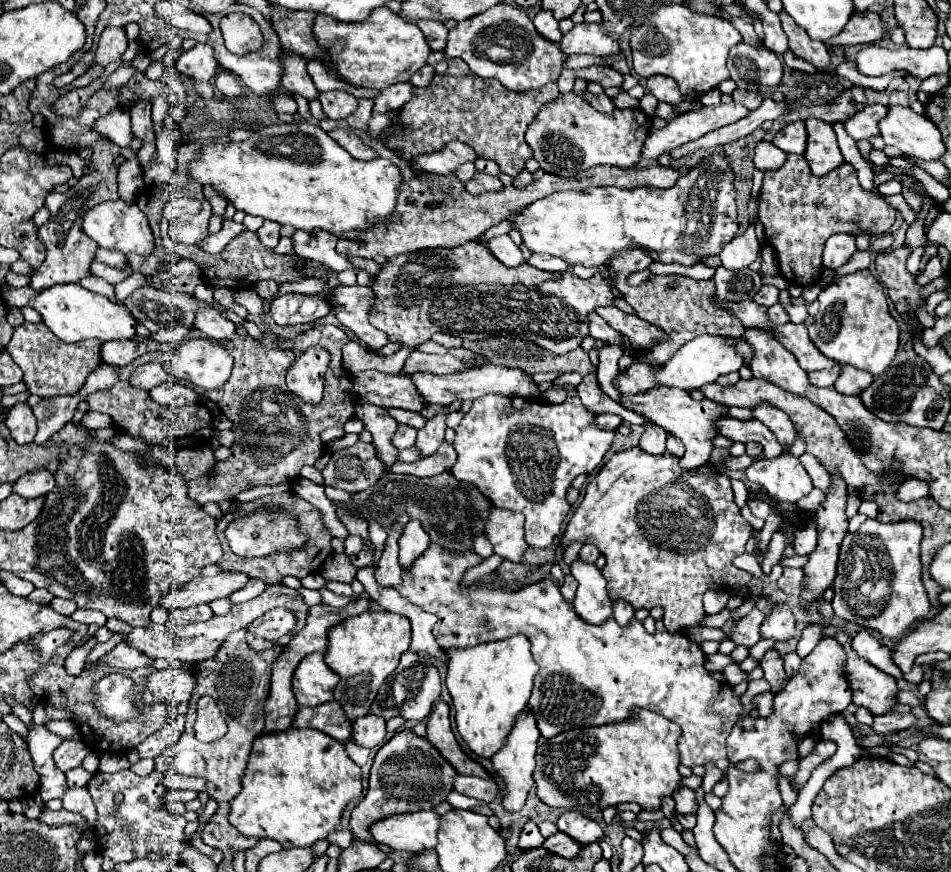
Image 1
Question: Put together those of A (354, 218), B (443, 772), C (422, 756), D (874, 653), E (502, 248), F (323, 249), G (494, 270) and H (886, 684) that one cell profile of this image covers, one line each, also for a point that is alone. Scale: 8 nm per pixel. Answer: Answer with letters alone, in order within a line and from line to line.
A
B C
D
E
F
G
H

